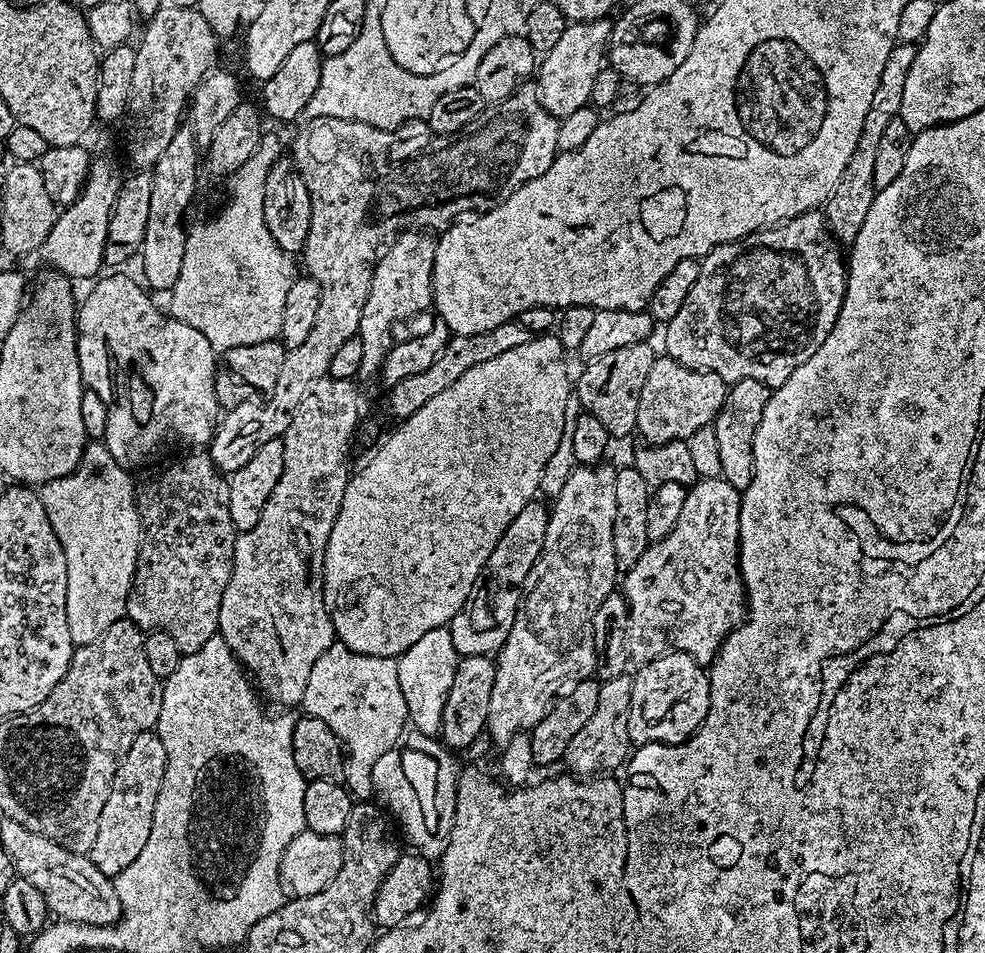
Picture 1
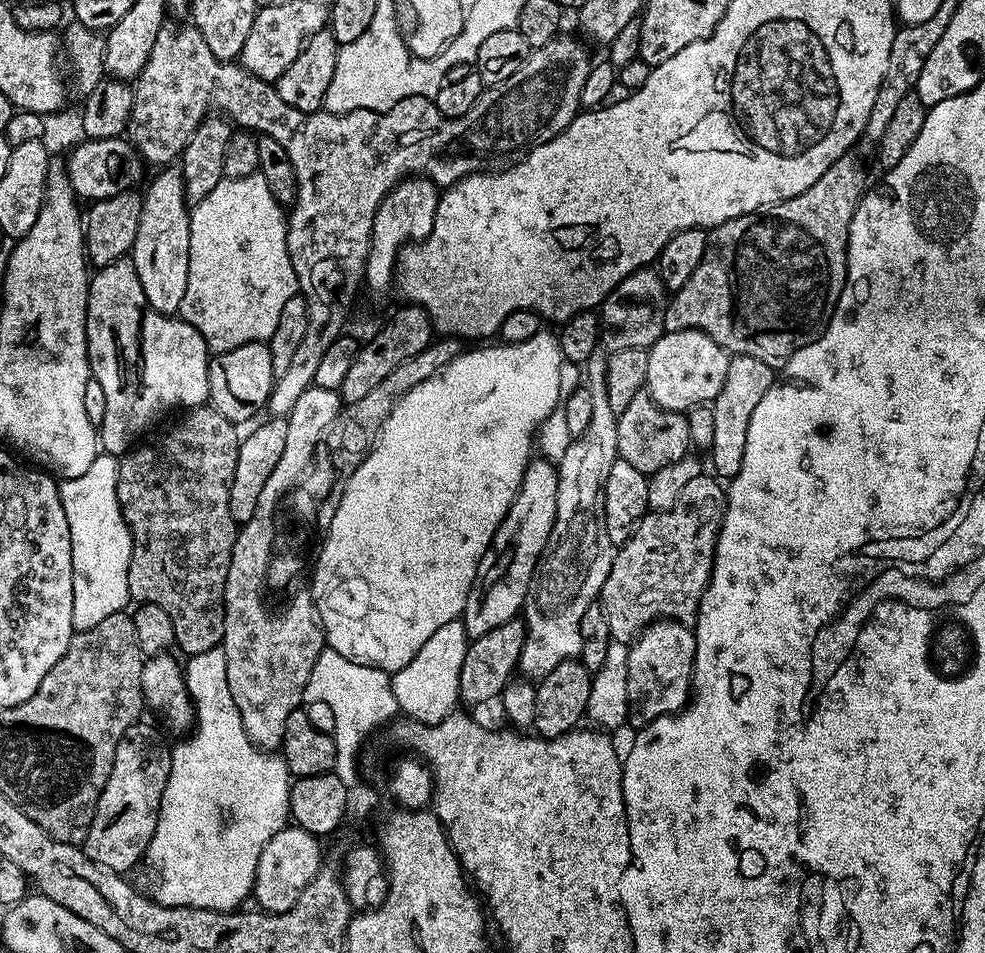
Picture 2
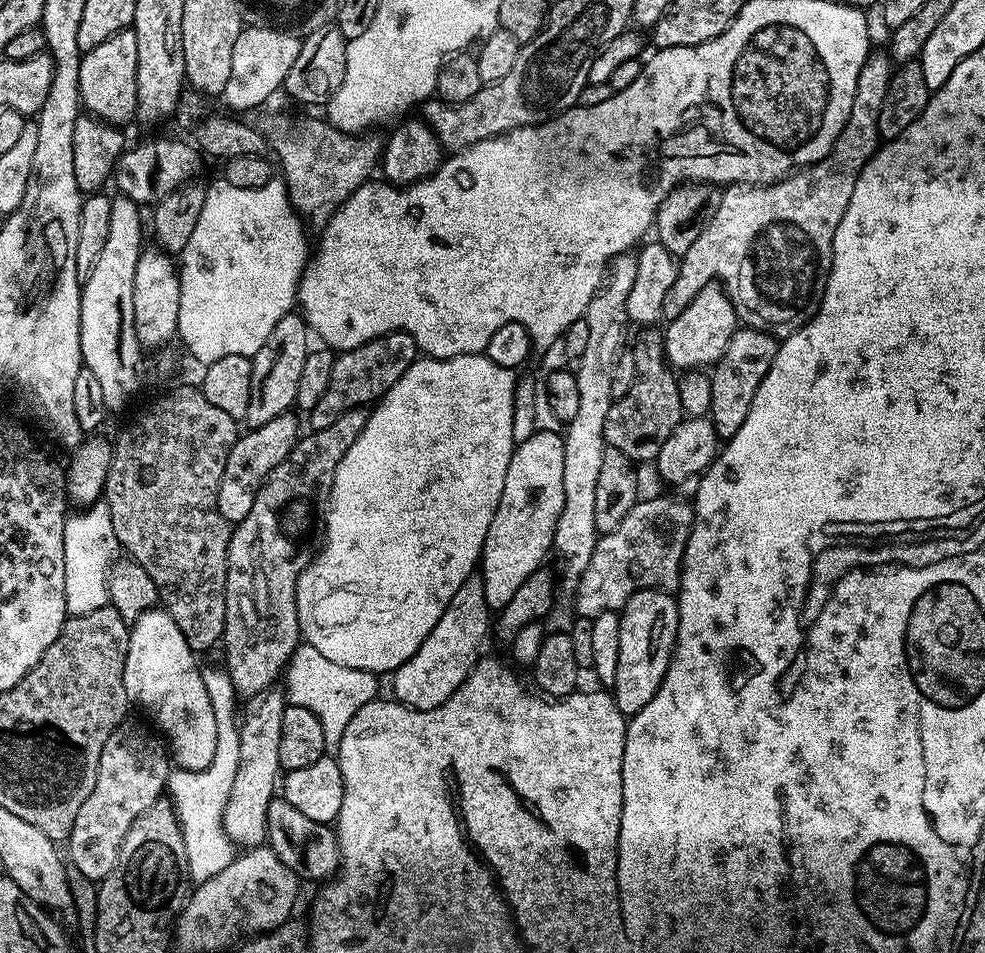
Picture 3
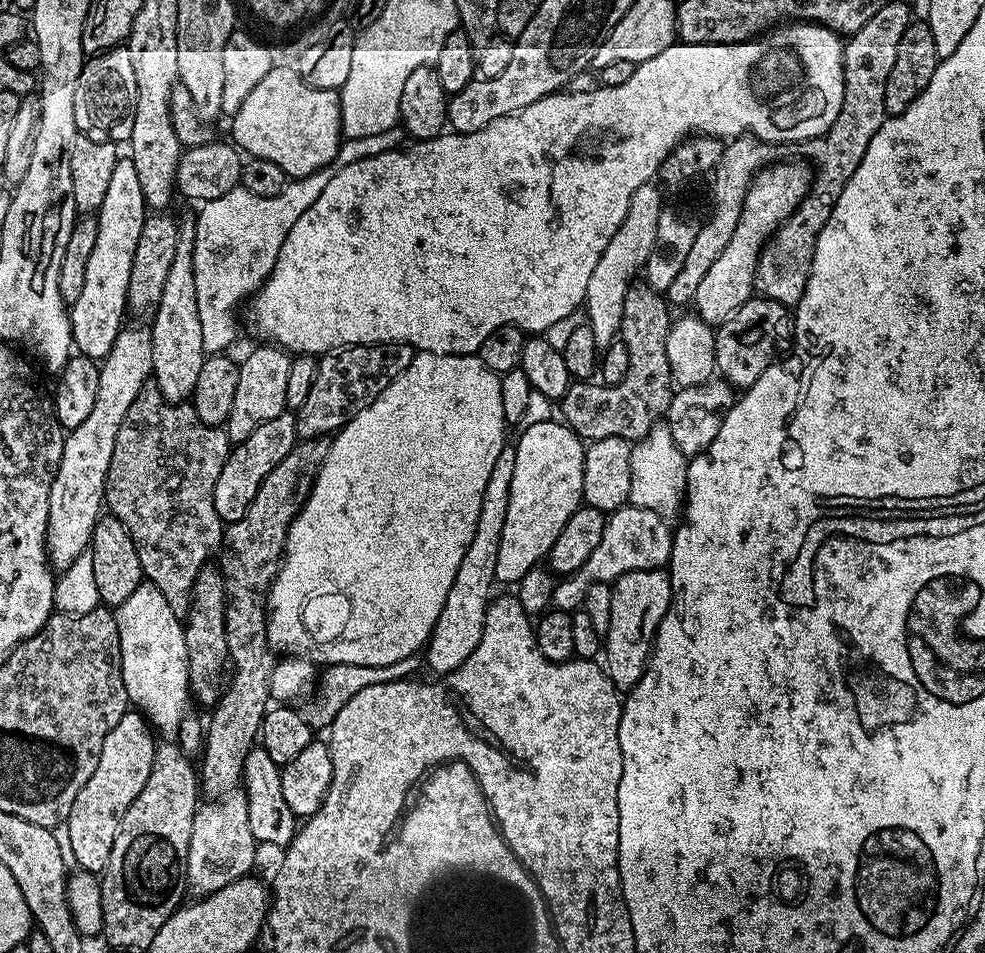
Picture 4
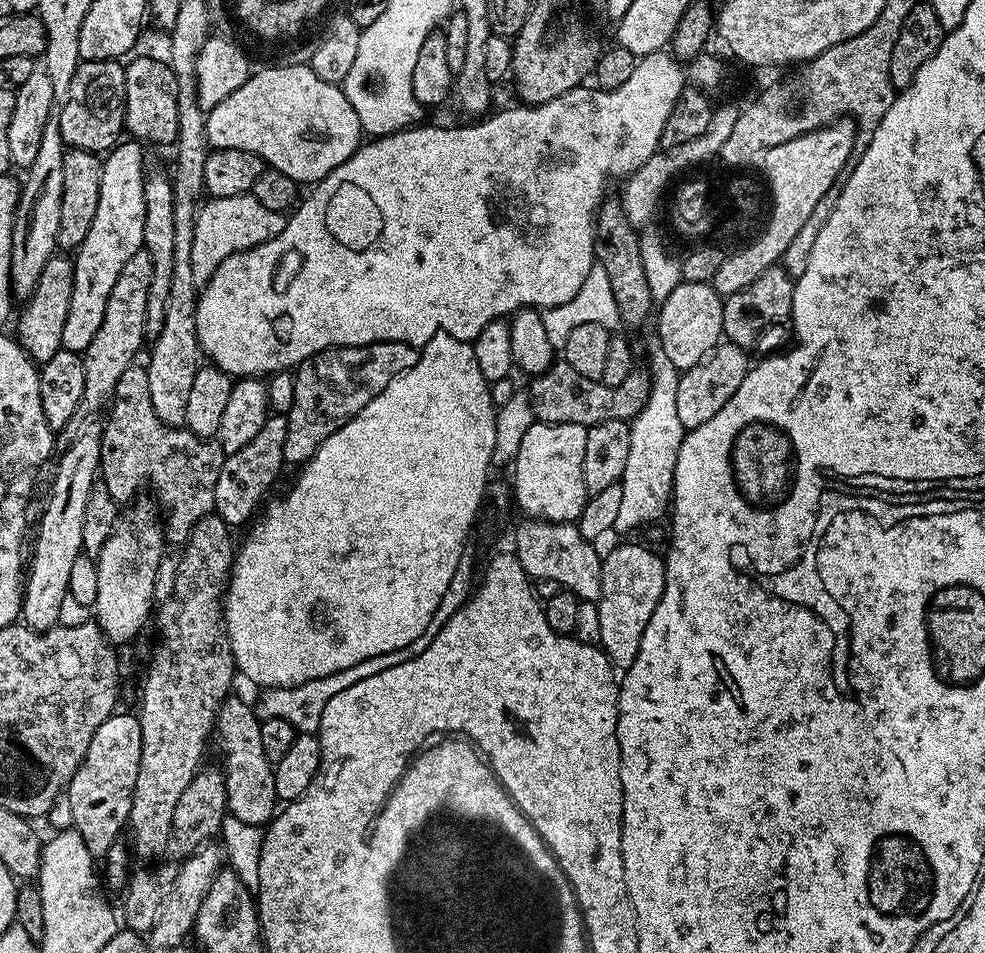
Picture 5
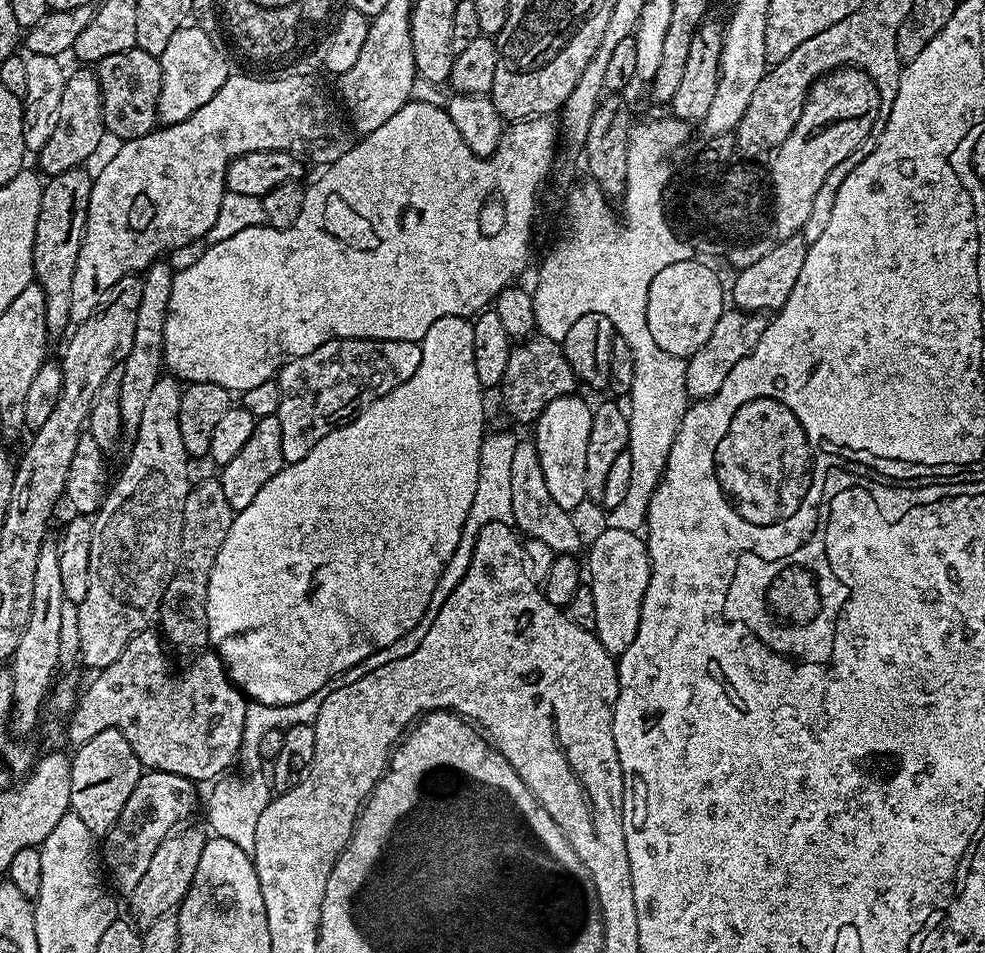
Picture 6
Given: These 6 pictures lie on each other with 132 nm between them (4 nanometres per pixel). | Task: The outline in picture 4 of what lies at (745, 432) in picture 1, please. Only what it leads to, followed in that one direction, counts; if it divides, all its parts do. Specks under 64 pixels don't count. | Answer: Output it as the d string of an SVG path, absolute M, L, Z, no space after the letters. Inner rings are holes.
M763 298L747 300L742 306L738 306L738 310L734 310L728 321L715 329L716 372L733 389L743 390L754 386L760 375L769 371L773 363L772 351L776 348L776 339L787 328L789 331L790 312L785 305Z

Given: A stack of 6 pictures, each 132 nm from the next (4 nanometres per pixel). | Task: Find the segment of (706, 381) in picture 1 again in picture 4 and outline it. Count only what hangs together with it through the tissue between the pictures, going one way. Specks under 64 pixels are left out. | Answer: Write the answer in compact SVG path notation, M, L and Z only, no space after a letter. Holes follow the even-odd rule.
M788 160L785 164L769 163L755 173L754 179L747 185L744 194L744 207L736 228L730 234L730 242L710 262L694 301L695 315L713 326L724 324L747 300L753 299L756 282L756 267L760 261L760 252L768 243L769 236L783 224L784 220L798 207L804 196L812 188L813 169L800 160Z

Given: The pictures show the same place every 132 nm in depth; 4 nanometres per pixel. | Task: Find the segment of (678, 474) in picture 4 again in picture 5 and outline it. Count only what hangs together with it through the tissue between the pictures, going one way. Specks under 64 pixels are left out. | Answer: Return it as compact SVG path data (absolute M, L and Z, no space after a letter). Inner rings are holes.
M652 346L648 352L648 364L652 381L646 406L630 422L630 454L626 454L626 470L620 476L622 503L614 529L619 532L632 532L643 524L665 519L672 503L672 483L674 466L678 462L680 443L684 441L686 429L678 419L678 382L680 372L666 358L666 350Z

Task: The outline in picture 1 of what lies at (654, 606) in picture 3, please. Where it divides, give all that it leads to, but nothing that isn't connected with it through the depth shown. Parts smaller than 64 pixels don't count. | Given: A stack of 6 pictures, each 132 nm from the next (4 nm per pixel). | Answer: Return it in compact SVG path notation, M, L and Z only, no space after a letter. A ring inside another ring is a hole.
M669 650L649 664L639 665L632 676L629 738L633 745L680 744L702 726L710 710L708 672L690 654Z

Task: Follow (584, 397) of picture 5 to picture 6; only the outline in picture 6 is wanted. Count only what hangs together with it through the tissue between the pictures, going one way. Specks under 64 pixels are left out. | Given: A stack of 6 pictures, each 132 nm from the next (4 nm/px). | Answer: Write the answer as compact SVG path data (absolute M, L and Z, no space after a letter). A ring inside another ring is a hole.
M533 334L513 343L510 359L506 361L506 374L498 386L504 408L520 424L531 425L559 396L570 396L577 391L578 381L572 367L564 359L561 341Z

